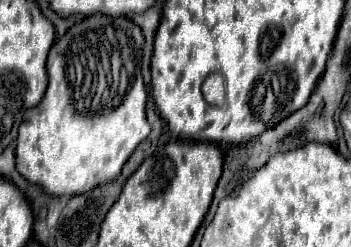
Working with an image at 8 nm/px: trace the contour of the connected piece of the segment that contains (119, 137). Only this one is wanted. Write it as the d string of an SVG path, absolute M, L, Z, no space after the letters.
M88 16L78 20L48 54L48 90L44 100L24 114L18 130L16 168L32 184L40 184L52 196L74 196L92 190L96 184L114 180L128 156L150 134L146 120L146 88L140 72L138 52L144 50L140 26L120 16Z

